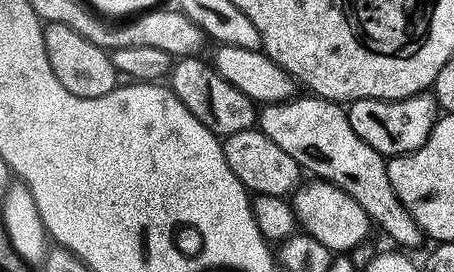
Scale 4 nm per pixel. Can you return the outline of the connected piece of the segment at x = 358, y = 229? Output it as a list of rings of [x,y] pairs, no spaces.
[[[320,179],[306,180],[292,194],[291,204],[298,226],[310,237],[319,239],[319,243],[323,243],[323,247],[327,247],[334,255],[348,254],[353,251],[349,249],[363,244],[369,237],[371,222],[367,211],[363,211],[363,207],[359,207],[359,203],[355,203],[347,191],[331,183]]]

